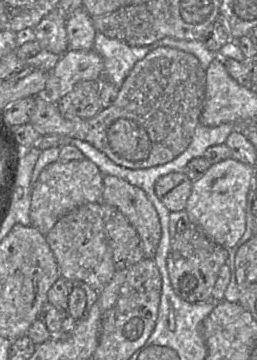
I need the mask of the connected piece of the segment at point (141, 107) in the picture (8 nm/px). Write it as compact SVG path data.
M159 47L138 61L114 103L91 119L67 119L43 94L34 97L30 122L42 135L64 135L85 141L114 163L128 169L163 165L183 153L200 124L206 93L206 70L198 58L182 50Z

